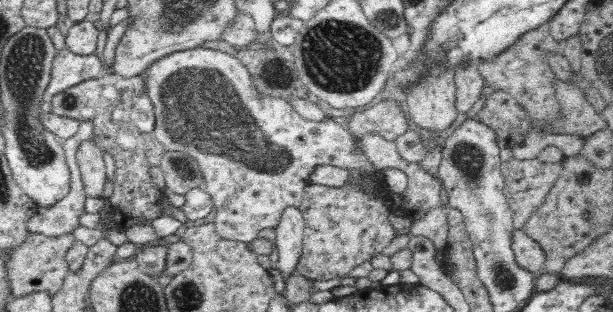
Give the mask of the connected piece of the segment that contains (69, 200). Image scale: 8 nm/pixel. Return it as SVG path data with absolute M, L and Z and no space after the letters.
M86 121L86 123L81 123L79 125L76 135L62 141L64 148L64 156L66 157L66 164L69 165L69 170L71 173L71 188L66 197L62 201L56 202L52 207L49 208L38 208L36 215L32 215L32 219L28 221L28 230L34 234L40 234L44 238L58 238L61 236L68 236L74 233L78 227L81 225L82 215L84 213L96 214L99 210L106 208L106 200L98 197L88 197L85 194L83 188L83 181L81 178L81 171L76 161L77 149L80 146L80 143L84 143L90 139L90 136L93 134L93 126L91 123Z

